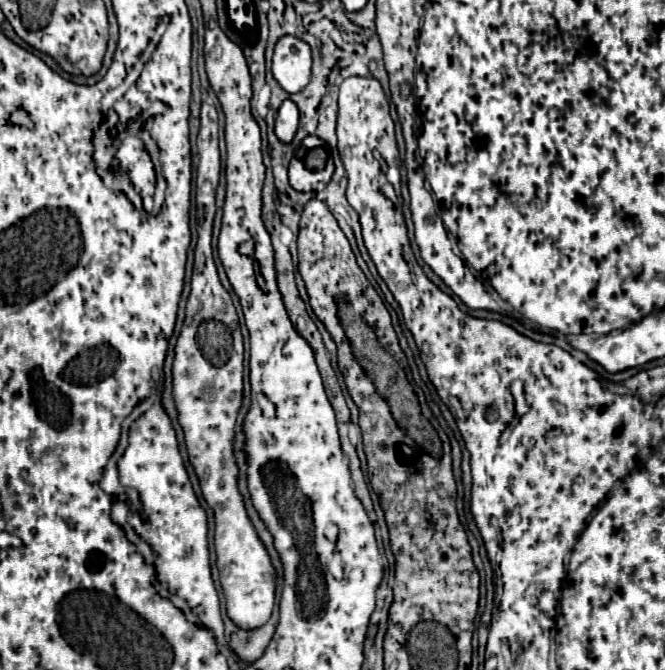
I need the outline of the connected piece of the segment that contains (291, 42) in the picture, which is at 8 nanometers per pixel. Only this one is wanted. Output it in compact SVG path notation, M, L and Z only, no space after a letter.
M283 35L273 53L273 77L287 93L299 93L311 79L311 47L293 35Z

